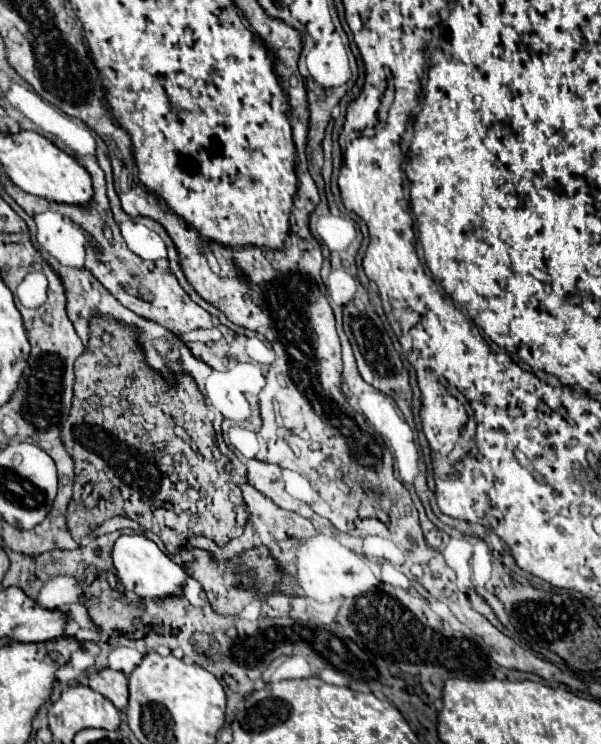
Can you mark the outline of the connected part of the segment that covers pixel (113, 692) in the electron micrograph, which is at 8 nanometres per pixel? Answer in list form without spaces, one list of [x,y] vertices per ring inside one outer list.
[[[105,668],[101,672],[95,672],[89,676],[89,686],[109,698],[117,710],[123,710],[127,706],[127,676],[123,672],[115,672],[111,668]]]

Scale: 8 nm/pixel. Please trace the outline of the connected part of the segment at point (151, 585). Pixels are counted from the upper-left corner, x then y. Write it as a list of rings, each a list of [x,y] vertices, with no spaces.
[[[143,534],[121,536],[115,542],[113,562],[115,574],[123,582],[125,592],[135,592],[141,598],[163,598],[169,594],[179,594],[185,586],[185,580],[191,576],[191,568],[185,562],[183,564],[173,562],[159,550],[159,546],[153,540],[145,538]]]

